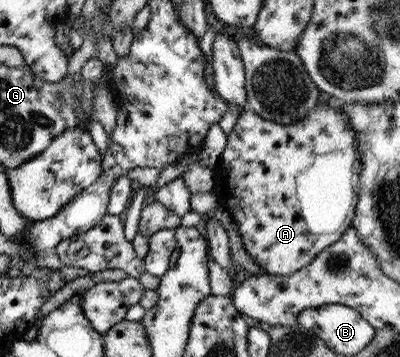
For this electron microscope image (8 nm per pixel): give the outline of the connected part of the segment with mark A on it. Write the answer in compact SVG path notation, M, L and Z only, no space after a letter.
M324 97L290 124L265 120L252 110L242 110L226 137L220 160L213 169L211 193L228 209L246 253L264 274L288 276L309 265L322 249L334 244L354 218L360 173L356 132L344 110Z

